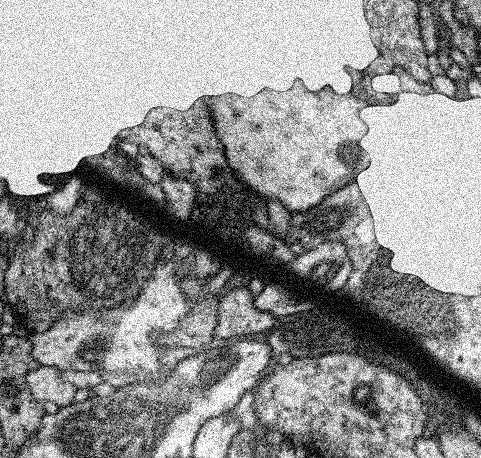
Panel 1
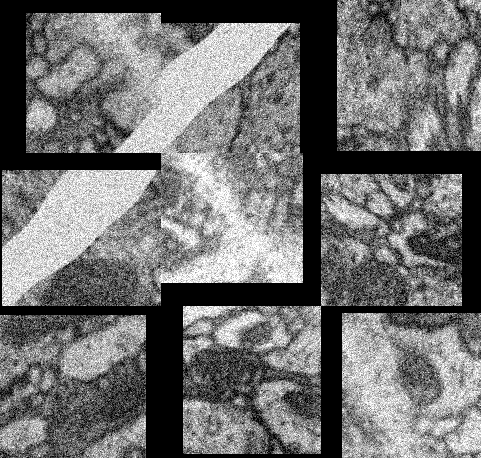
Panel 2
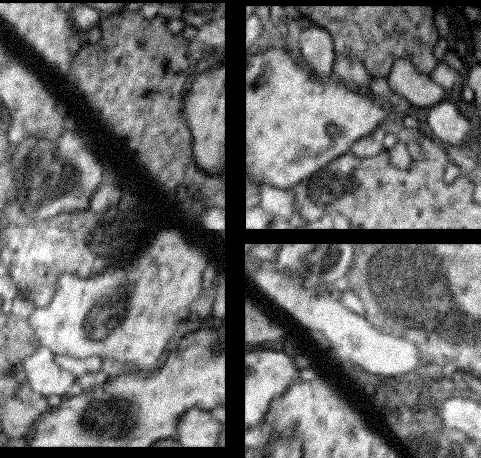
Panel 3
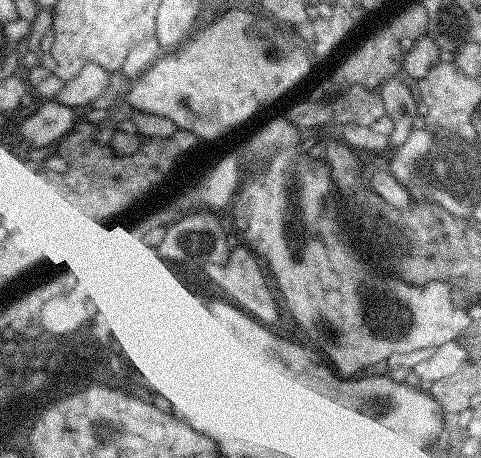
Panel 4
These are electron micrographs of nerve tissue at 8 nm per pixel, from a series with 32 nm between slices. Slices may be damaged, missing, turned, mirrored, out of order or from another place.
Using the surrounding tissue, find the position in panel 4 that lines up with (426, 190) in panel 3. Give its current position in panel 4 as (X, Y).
(95, 177)

